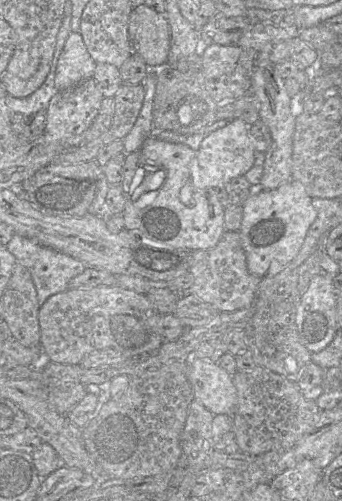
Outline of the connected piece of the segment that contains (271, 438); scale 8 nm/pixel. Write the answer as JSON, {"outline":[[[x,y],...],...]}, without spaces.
{"outline":[[[260,365],[237,371],[233,382],[237,392],[234,432],[240,451],[253,456],[286,451],[314,430],[321,410],[315,401],[303,396],[296,382]]]}

